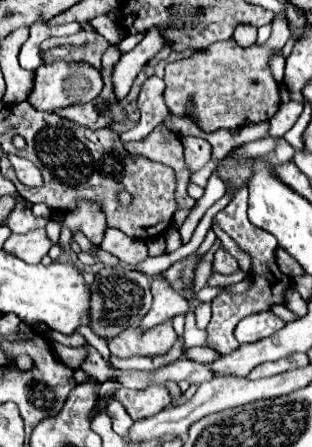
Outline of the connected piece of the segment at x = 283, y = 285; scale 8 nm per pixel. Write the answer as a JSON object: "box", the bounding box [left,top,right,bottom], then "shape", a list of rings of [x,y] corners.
{"box":[207,186,291,354],"shape":[[[243,186],[235,198],[221,210],[217,212],[217,216],[213,218],[213,222],[225,230],[237,244],[239,248],[243,248],[245,252],[251,254],[253,258],[253,266],[251,266],[251,280],[253,280],[253,288],[245,294],[229,294],[229,292],[221,292],[217,298],[211,300],[211,308],[213,308],[213,318],[207,326],[207,334],[209,334],[209,346],[213,350],[217,350],[219,354],[231,354],[233,350],[239,348],[239,342],[237,338],[233,336],[233,330],[237,326],[239,320],[243,320],[245,316],[251,316],[255,312],[263,312],[263,310],[269,310],[271,304],[283,304],[283,298],[285,298],[285,292],[287,288],[291,288],[291,278],[285,276],[277,262],[275,262],[275,250],[277,250],[277,240],[261,230],[261,228],[255,228],[253,224],[249,224],[249,218],[247,218],[247,188]]]}

